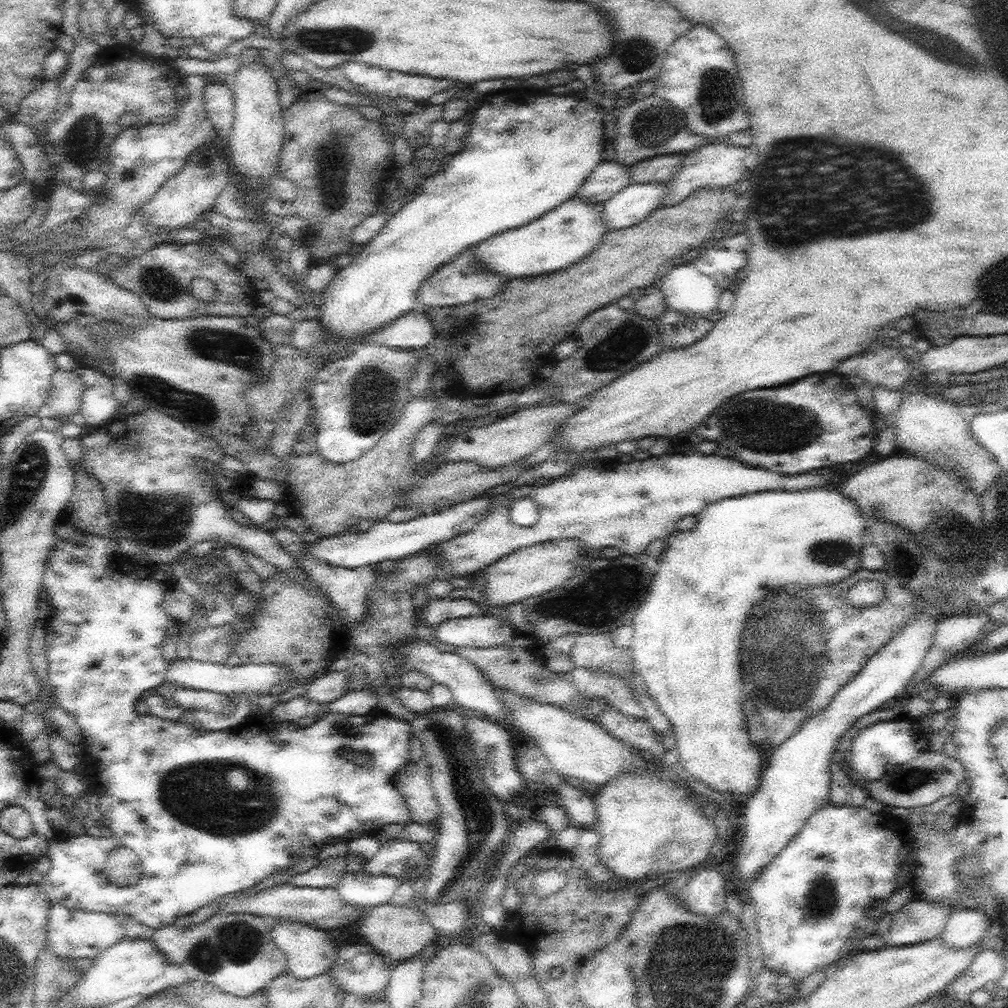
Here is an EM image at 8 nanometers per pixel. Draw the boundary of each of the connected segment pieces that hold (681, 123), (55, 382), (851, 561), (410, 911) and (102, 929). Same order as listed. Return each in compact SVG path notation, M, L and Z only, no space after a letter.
M654 94L644 99L635 99L626 107L616 110L615 114L618 136L612 142L612 146L616 152L616 160L629 167L661 154L688 154L710 143L714 144L720 141L730 143L731 145L753 146L753 136L749 129L732 133L726 138L711 138L711 140L707 140L701 134L692 134L690 127L685 121L683 112L677 109L671 102Z
M56 370L52 378L51 389L37 415L42 418L73 416L82 408L84 383L80 371Z
M837 486L826 490L825 488L813 488L812 490L802 491L782 491L762 492L749 494L744 498L730 498L722 500L714 506L708 506L708 510L702 510L696 516L698 522L692 529L686 531L676 531L665 538L667 544L663 555L659 561L654 562L653 577L649 591L647 592L642 604L637 608L636 614L631 618L634 627L633 637L631 638L631 651L634 659L635 670L643 676L647 684L647 691L651 697L658 703L662 713L670 720L676 735L676 749L680 754L682 766L690 775L698 781L704 782L708 787L716 792L736 792L744 794L746 800L758 791L760 779L762 779L762 754L757 746L752 746L752 740L746 730L746 718L742 710L744 699L742 667L740 666L740 650L736 656L736 646L742 646L742 632L746 628L746 620L752 612L752 606L760 600L764 600L768 594L780 592L788 584L802 584L804 587L816 588L825 584L836 584L848 578L861 568L861 550L863 542L868 534L868 517L862 515L857 502L842 494Z
M390 903L376 906L358 922L359 931L374 950L392 960L410 960L423 954L431 943L435 943L439 932L424 912L411 904L395 906Z
M50 903L48 920L48 947L63 959L94 960L126 936L126 923L122 915L70 910L68 906Z

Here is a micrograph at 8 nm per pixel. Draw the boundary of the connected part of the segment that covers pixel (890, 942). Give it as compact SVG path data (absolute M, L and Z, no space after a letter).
M913 898L893 913L892 926L885 933L887 946L906 946L941 936L952 911L948 903Z

